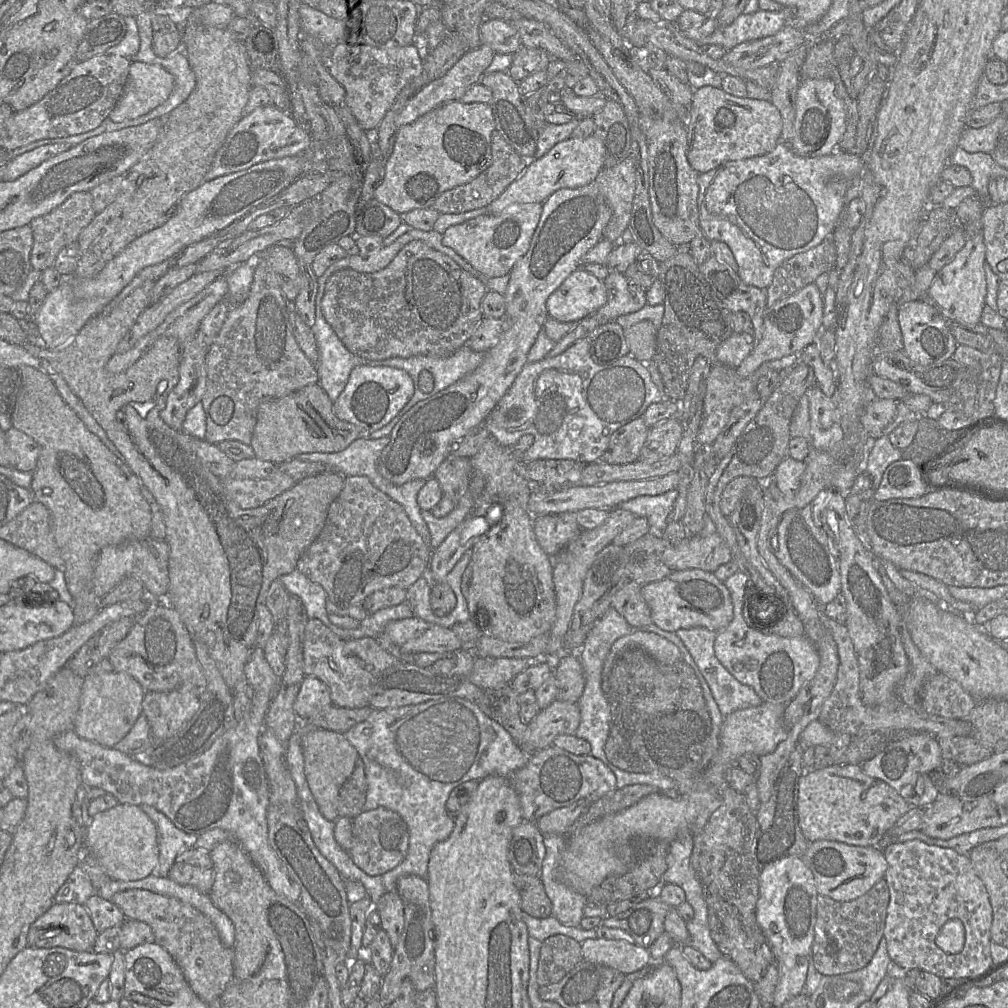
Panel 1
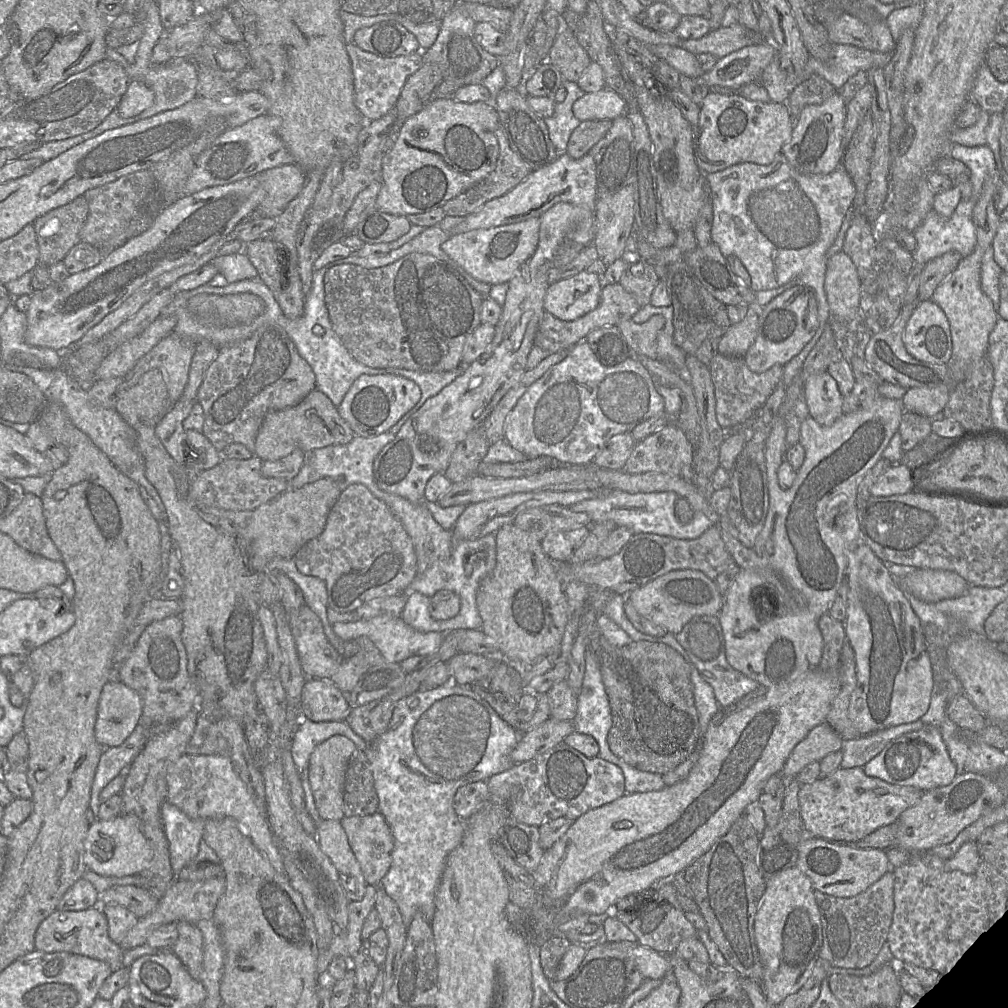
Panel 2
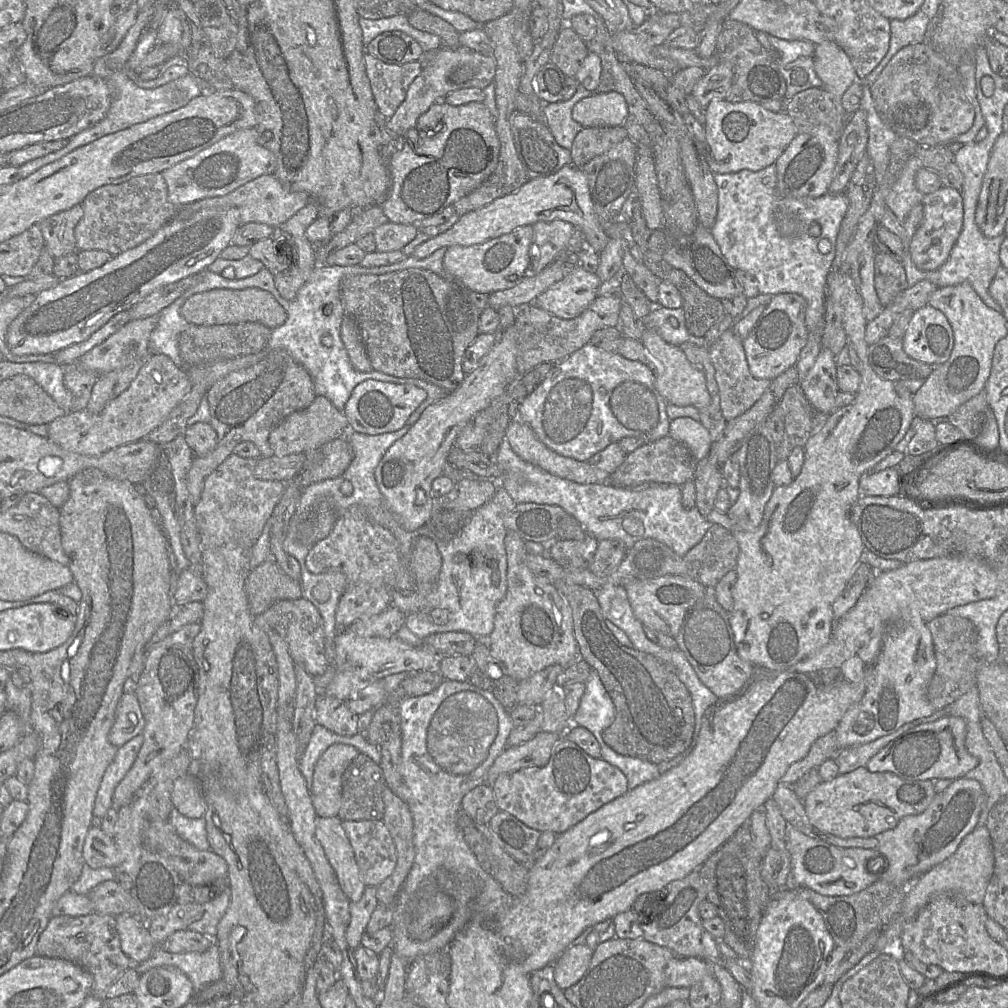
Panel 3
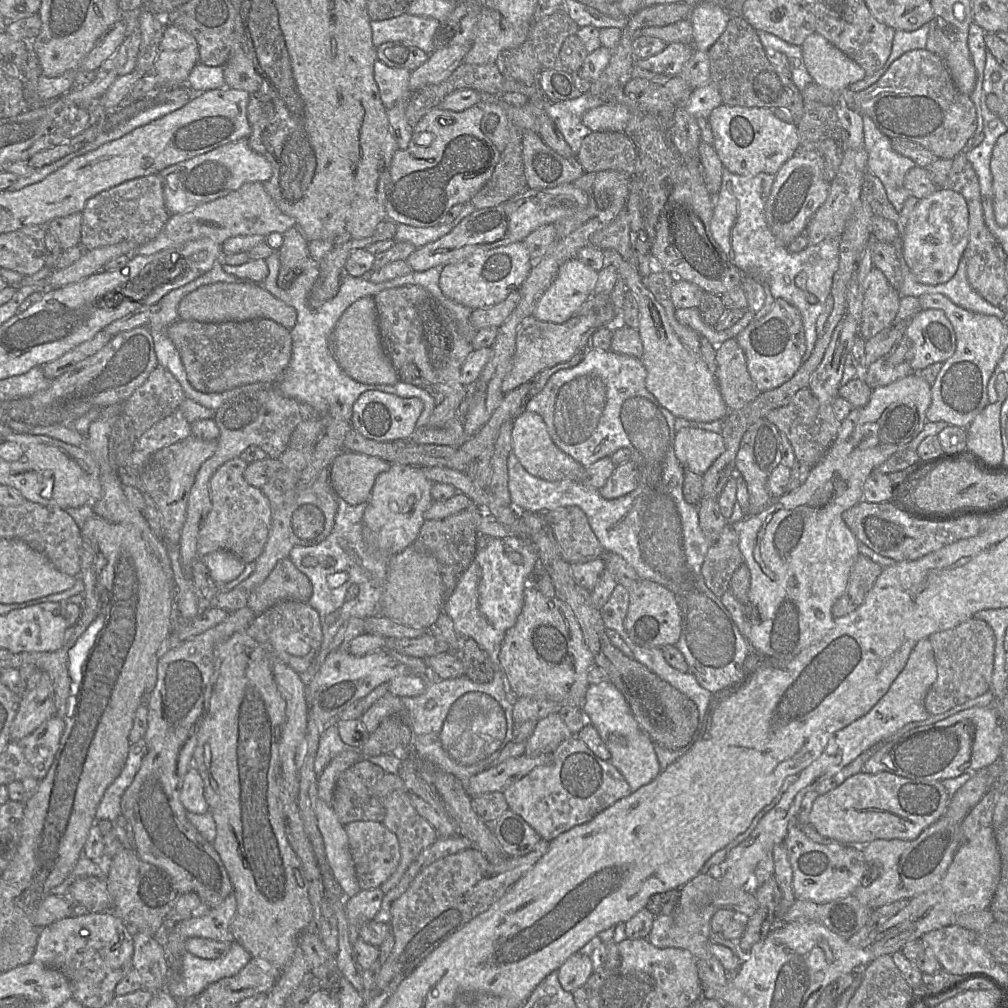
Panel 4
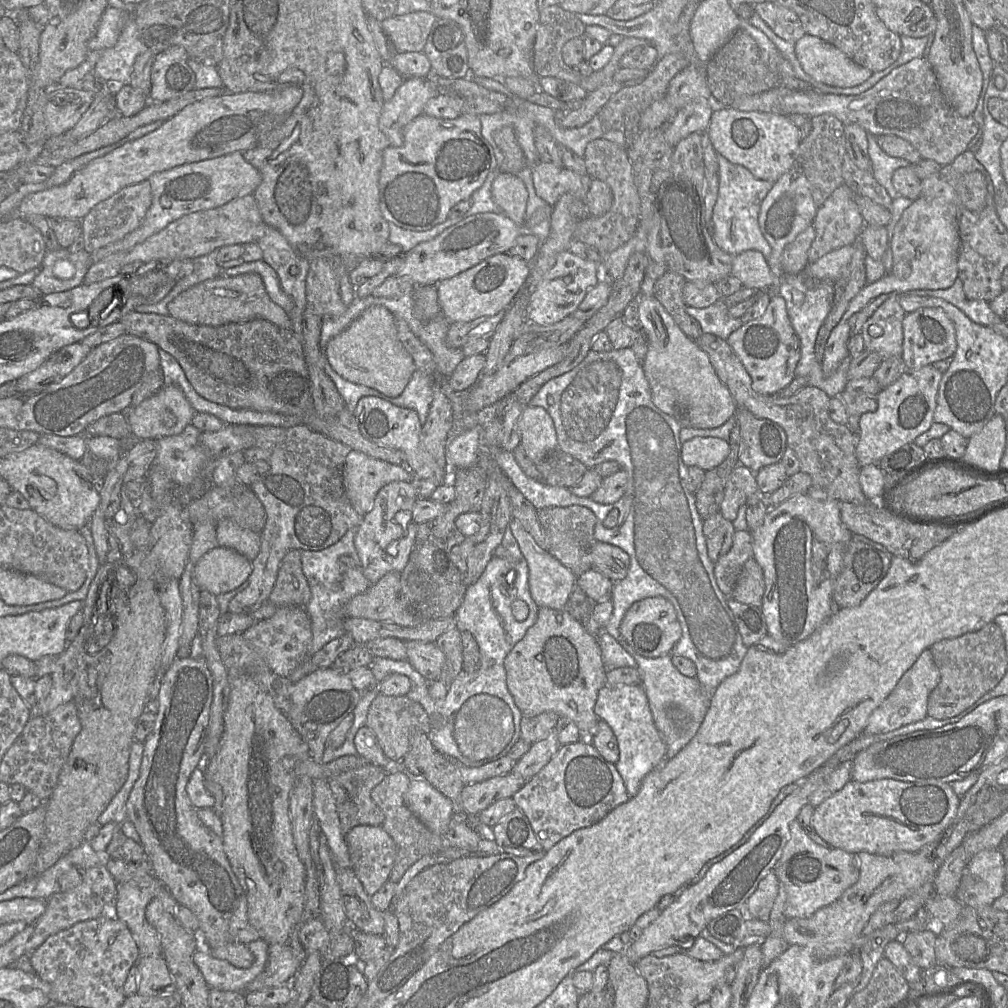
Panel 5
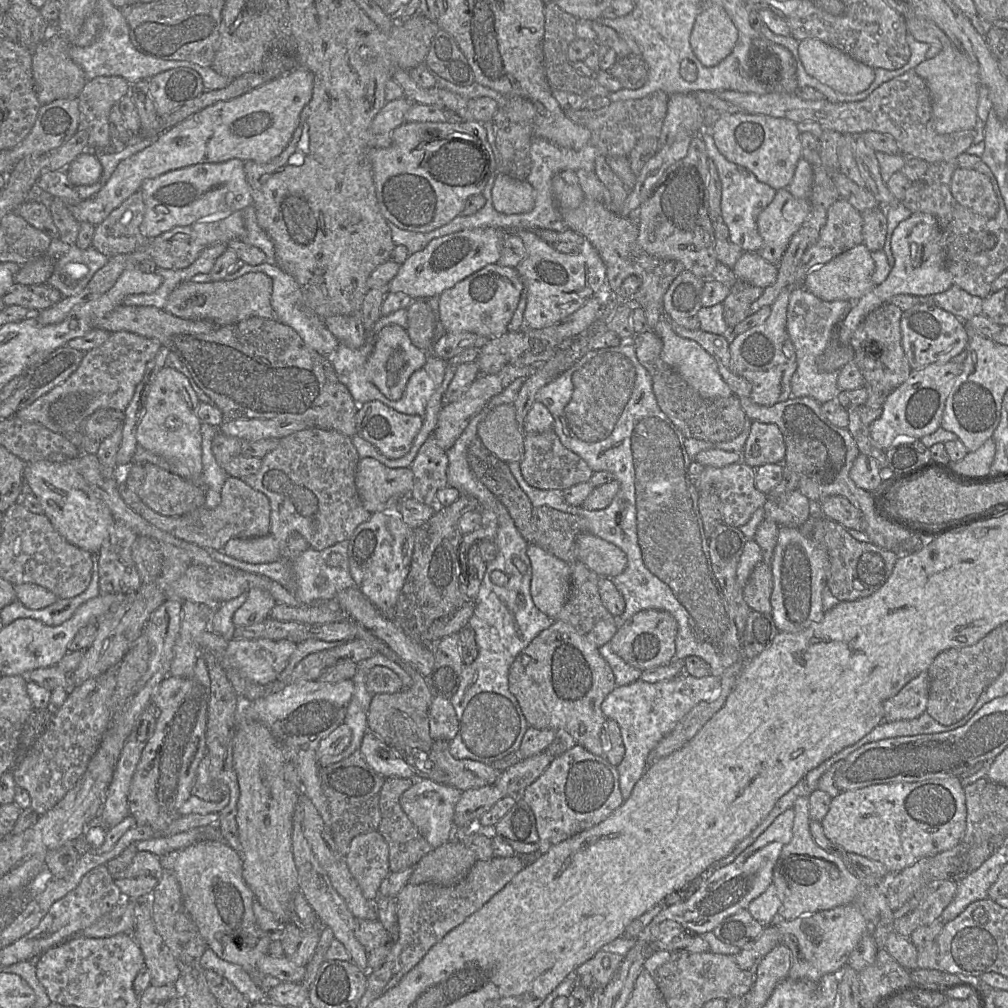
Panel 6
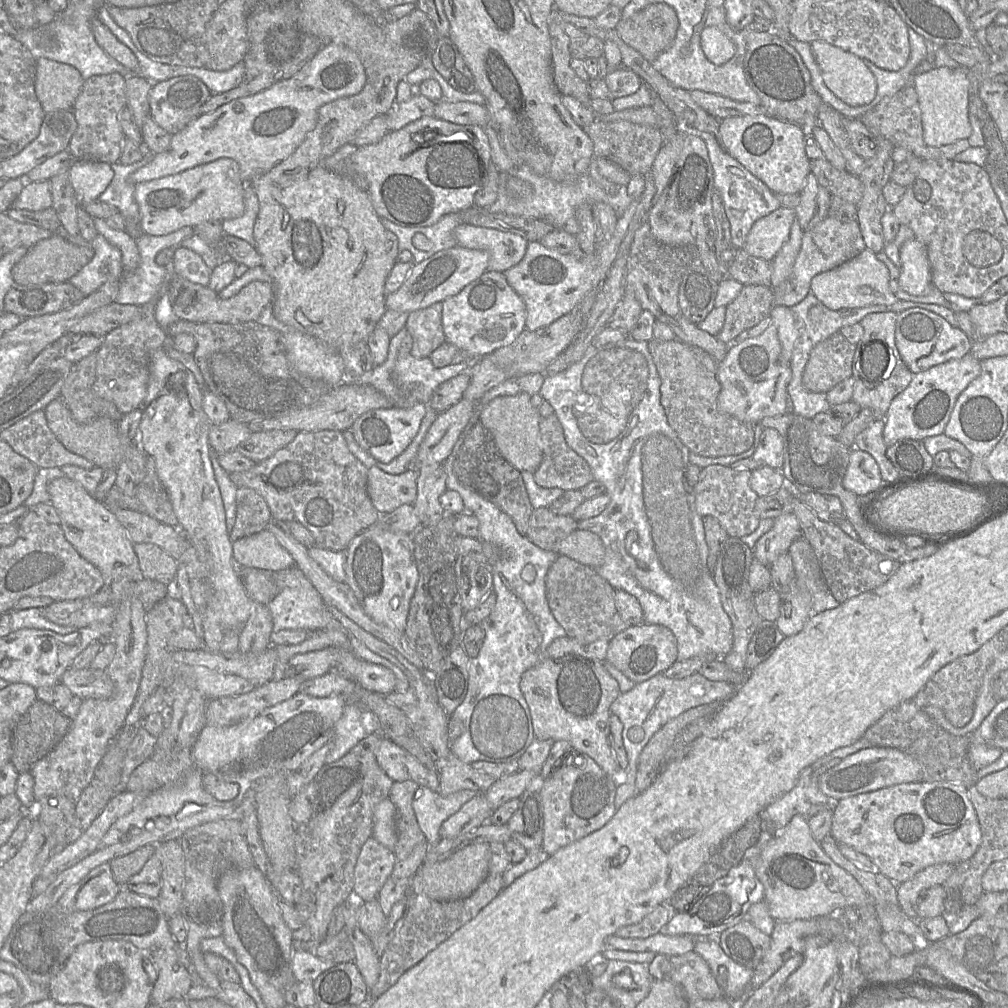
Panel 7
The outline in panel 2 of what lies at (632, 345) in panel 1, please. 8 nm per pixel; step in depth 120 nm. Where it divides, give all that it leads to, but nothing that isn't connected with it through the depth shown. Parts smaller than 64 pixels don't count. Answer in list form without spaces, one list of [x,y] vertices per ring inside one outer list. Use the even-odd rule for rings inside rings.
[[[653,315],[644,323],[636,323],[632,319],[618,324],[631,353],[644,355],[652,359],[657,357],[657,334],[663,329],[665,319],[661,315]]]

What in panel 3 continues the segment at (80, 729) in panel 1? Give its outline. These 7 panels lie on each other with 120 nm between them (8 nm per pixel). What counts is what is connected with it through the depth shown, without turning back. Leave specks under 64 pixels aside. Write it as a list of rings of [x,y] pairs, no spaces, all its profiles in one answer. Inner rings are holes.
[[[123,693],[116,708],[115,721],[109,732],[109,741],[117,748],[141,734],[145,719],[135,694]]]

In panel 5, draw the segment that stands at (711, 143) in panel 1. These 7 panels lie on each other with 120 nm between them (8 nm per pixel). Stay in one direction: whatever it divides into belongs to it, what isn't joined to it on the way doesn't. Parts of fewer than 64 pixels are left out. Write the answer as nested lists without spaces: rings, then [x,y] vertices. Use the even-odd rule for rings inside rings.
[[[716,106],[707,132],[718,154],[733,164],[744,166],[757,179],[776,182],[797,163],[800,128],[786,115]]]

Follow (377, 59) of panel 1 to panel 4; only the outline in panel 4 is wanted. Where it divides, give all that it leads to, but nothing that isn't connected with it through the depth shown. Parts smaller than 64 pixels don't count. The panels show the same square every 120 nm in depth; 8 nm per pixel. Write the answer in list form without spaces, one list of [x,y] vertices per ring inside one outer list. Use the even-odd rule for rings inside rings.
[[[379,60],[374,63],[374,79],[386,109],[408,99],[410,76],[411,72],[407,69],[391,68]]]

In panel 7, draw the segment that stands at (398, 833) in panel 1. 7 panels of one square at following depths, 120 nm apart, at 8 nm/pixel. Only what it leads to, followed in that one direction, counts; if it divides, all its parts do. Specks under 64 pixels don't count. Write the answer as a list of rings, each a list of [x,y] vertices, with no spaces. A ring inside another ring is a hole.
[[[371,836],[362,846],[355,865],[352,896],[359,903],[376,899],[397,861],[390,849]]]

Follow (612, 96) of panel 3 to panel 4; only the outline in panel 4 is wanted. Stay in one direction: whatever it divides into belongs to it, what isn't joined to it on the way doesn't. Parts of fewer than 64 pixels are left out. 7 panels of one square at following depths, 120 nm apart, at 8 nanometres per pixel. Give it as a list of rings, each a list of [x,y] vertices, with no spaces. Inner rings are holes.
[[[604,104],[588,110],[582,123],[592,132],[623,132],[630,116],[630,110],[624,104]]]

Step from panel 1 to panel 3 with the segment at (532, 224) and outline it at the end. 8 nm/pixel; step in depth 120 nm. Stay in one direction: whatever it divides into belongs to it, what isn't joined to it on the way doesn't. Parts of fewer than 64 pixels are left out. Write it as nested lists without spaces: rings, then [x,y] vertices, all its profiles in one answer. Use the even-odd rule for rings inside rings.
[[[520,226],[510,233],[472,246],[451,246],[446,249],[443,266],[468,289],[484,294],[514,287],[528,274],[532,259],[533,226]]]

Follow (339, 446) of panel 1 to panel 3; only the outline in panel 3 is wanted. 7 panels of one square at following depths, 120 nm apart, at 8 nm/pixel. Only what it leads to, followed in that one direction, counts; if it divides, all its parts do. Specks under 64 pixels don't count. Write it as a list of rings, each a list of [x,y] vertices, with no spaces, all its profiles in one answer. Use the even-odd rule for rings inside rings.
[[[317,395],[307,408],[293,412],[272,430],[269,435],[269,444],[277,457],[311,453],[322,445],[345,436],[348,431],[350,431],[349,422],[344,413],[337,409],[329,399]]]

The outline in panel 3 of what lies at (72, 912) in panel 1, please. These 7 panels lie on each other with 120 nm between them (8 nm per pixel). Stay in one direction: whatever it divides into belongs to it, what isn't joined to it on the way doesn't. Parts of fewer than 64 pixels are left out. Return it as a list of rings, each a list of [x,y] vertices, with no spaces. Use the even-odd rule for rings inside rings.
[[[92,912],[84,916],[52,917],[39,936],[36,955],[71,961],[93,978],[90,995],[105,999],[110,986],[133,964],[121,949],[116,916]]]

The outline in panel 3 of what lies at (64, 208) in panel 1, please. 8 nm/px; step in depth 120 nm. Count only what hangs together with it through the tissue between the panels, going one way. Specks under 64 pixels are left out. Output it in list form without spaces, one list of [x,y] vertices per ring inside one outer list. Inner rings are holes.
[[[82,204],[53,214],[38,224],[44,239],[44,249],[55,258],[77,251],[75,228],[84,214]]]

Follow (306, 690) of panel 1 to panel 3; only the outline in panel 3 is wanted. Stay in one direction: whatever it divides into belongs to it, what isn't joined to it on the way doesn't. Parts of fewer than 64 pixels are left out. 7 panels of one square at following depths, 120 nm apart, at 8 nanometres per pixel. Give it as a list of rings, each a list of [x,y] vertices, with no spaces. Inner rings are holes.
[[[318,691],[315,701],[315,722],[341,736],[353,736],[359,732],[359,716],[353,713],[346,701]]]

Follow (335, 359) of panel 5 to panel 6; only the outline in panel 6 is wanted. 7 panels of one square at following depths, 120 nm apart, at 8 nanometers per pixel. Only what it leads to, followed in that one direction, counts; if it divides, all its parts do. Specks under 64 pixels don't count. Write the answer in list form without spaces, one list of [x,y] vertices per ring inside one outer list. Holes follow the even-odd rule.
[[[390,324],[373,337],[373,350],[366,362],[366,376],[386,398],[396,401],[401,399],[411,375],[421,369],[427,359],[427,352],[412,344],[403,327]]]

